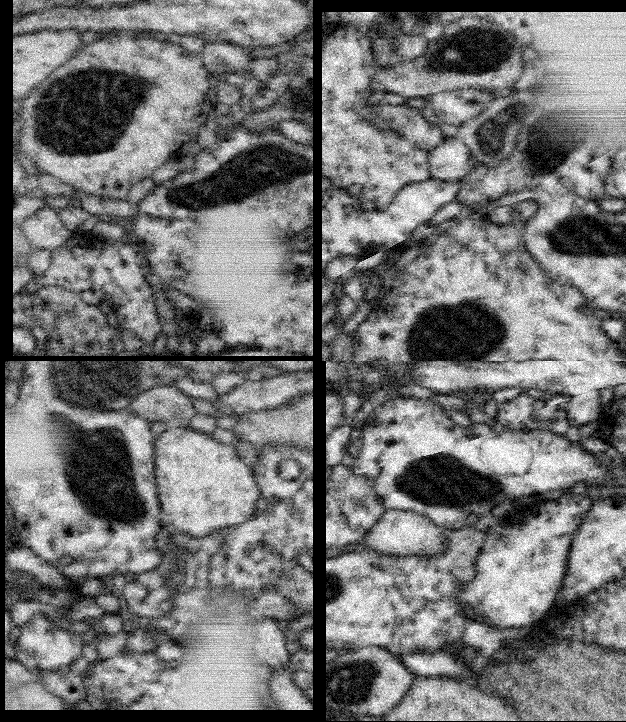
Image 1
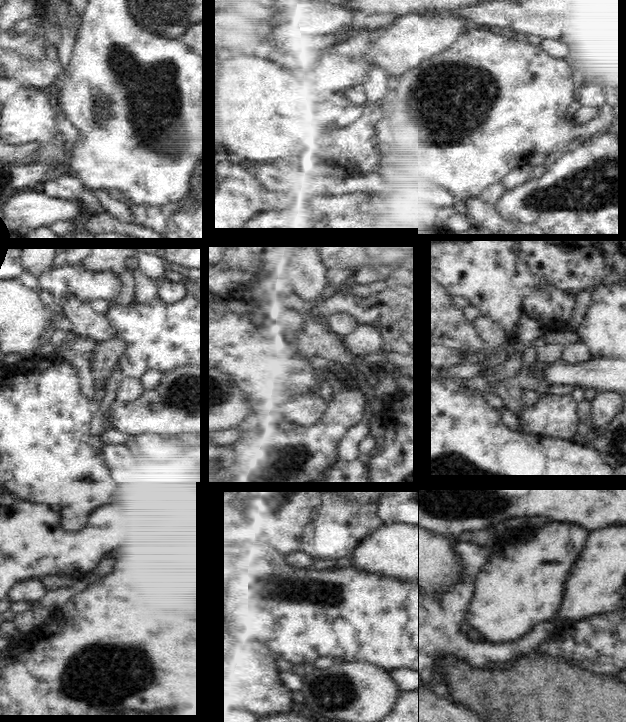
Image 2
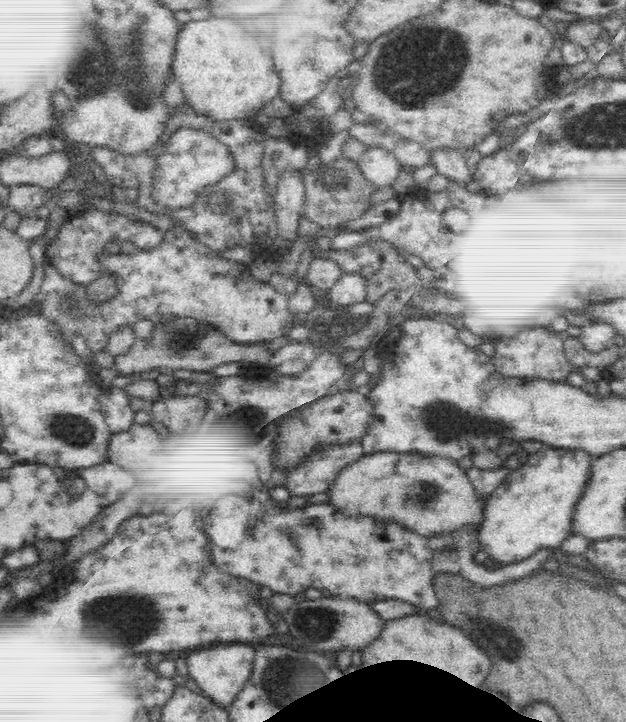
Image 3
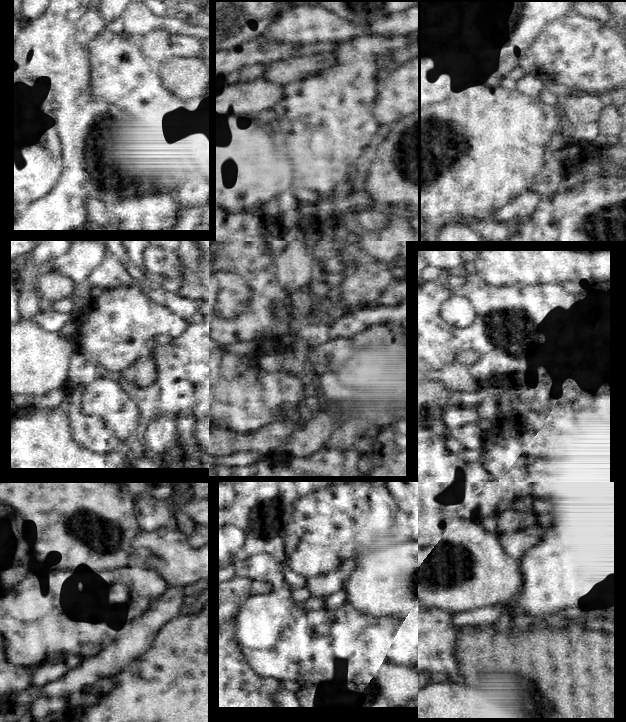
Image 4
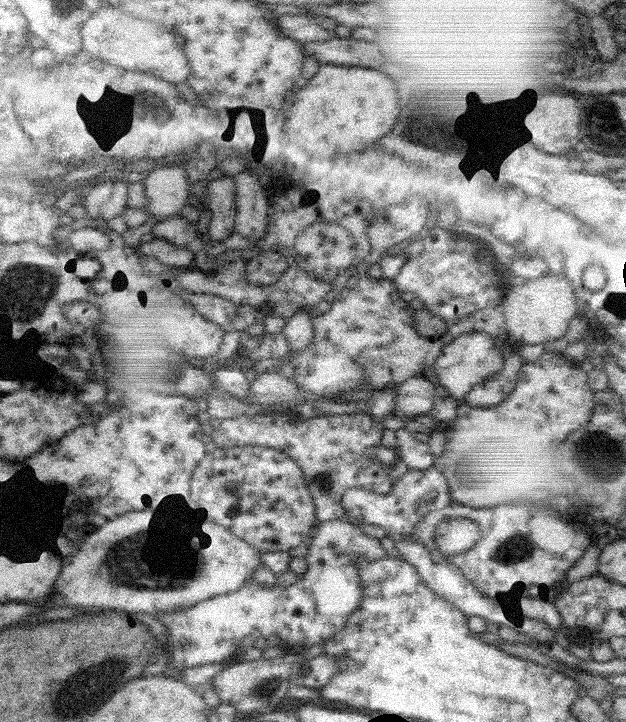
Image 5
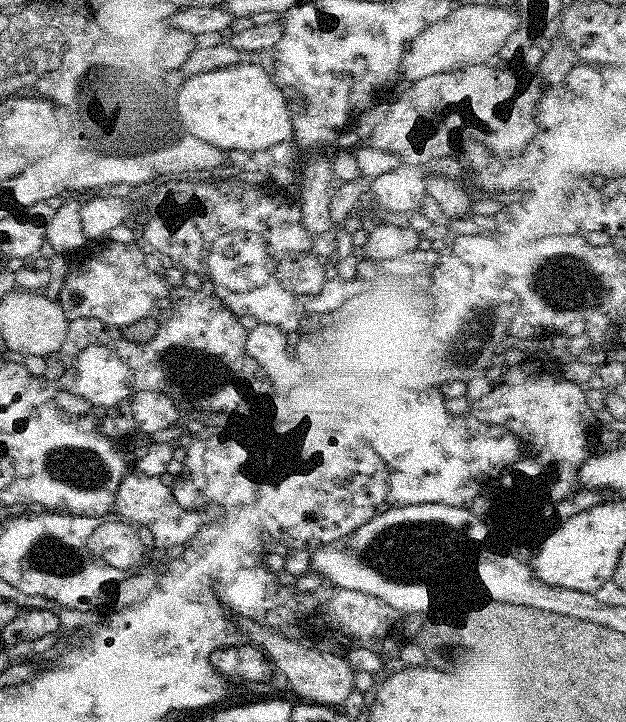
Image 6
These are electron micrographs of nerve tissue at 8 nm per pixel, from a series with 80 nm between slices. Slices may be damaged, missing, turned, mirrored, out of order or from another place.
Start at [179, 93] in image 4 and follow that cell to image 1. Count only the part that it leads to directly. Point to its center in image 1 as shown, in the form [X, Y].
[163, 404]

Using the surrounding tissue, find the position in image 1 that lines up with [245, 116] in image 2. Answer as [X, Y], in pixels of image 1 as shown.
[181, 487]

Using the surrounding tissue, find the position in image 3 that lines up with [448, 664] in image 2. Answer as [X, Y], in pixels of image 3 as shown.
[451, 593]

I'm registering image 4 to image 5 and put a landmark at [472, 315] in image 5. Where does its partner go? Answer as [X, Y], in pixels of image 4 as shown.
[104, 361]

